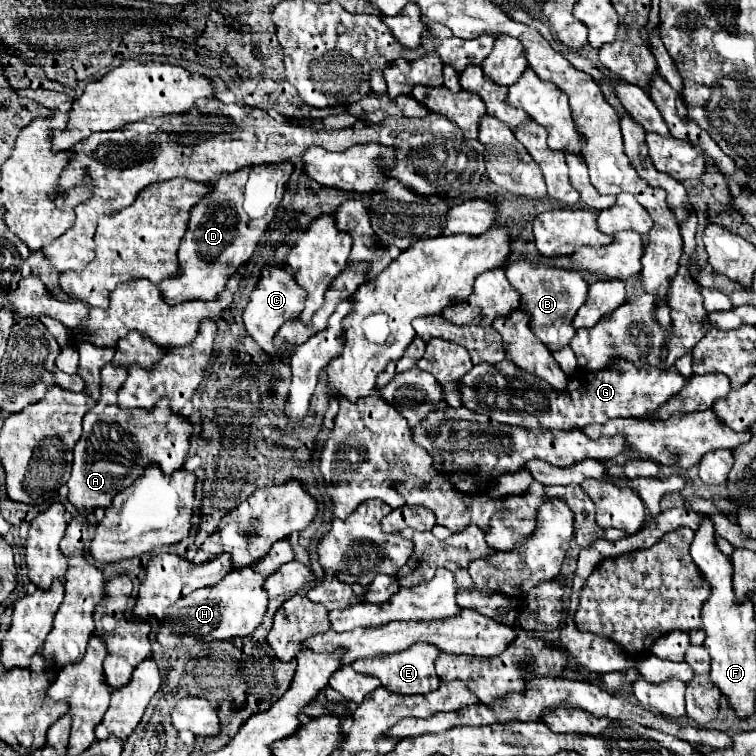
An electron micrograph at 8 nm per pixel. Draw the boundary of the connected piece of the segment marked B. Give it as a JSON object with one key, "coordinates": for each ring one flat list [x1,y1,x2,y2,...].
{"coordinates":[[511,262,505,268,505,274,511,286,521,294,521,310,529,316,531,332,547,346,547,348,565,348,575,336,575,328,571,320,579,306,587,300,587,280,577,270,553,268,545,264,531,262]]}

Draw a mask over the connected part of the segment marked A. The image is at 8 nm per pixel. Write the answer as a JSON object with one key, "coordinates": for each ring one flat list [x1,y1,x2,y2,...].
{"coordinates":[[131,330,125,338,121,338,115,346,115,358,101,370,101,398,83,418,83,434,79,444,75,444,73,472,67,482,69,486,69,502,79,510,89,508,107,508,115,494,131,484,137,476,141,476,141,460,147,464,159,464,165,474,173,474,179,470,187,458,191,448,189,440,193,434,193,424,181,414,173,414,169,400,159,400,151,410,145,408,119,408,117,392,127,380,127,372,131,364,139,364,143,368,153,368,161,358,163,350,149,336]]}

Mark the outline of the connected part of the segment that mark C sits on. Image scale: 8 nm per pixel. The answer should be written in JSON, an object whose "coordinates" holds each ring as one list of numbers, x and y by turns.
{"coordinates":[[267,266,261,274,261,280,257,284,257,288,253,290,249,304,243,310,243,322,247,332,253,336,253,340,267,352,275,352,275,334,279,332,279,328,291,320,297,318,303,310,303,290,299,288,299,284,295,282,293,274,289,272,289,268,283,266]]}

